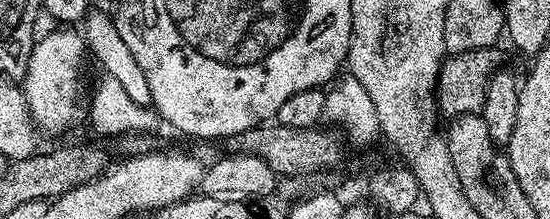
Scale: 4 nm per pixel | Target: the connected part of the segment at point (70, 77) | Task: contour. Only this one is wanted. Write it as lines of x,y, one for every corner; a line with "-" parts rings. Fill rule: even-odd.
74,29
50,31
35,42
30,60
26,66
24,90
30,115
39,128
62,131
70,127
84,115
84,95
82,99
82,58
87,58
88,50
83,36

